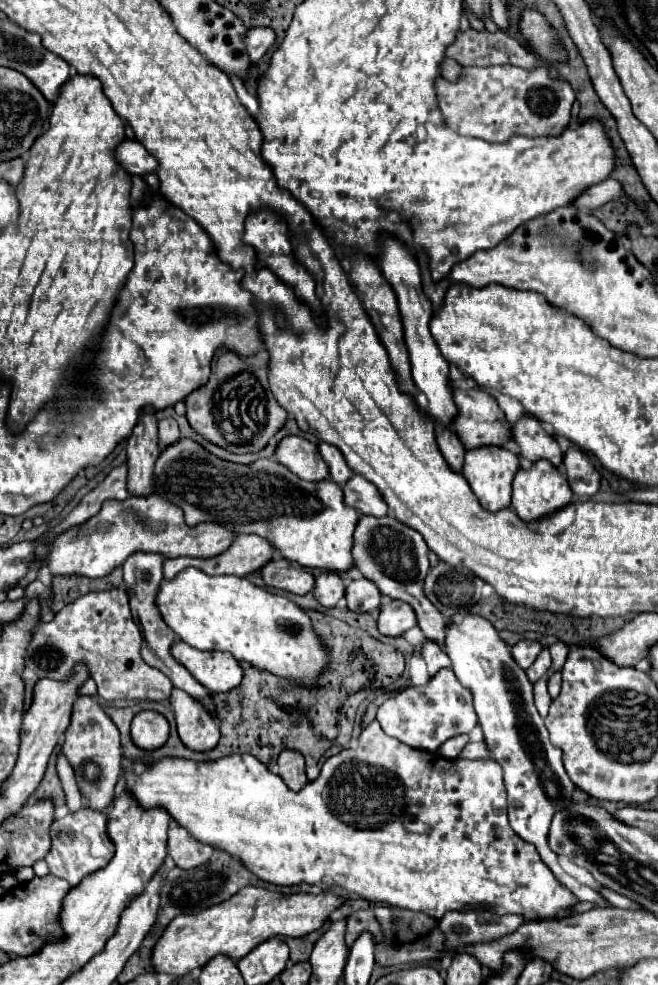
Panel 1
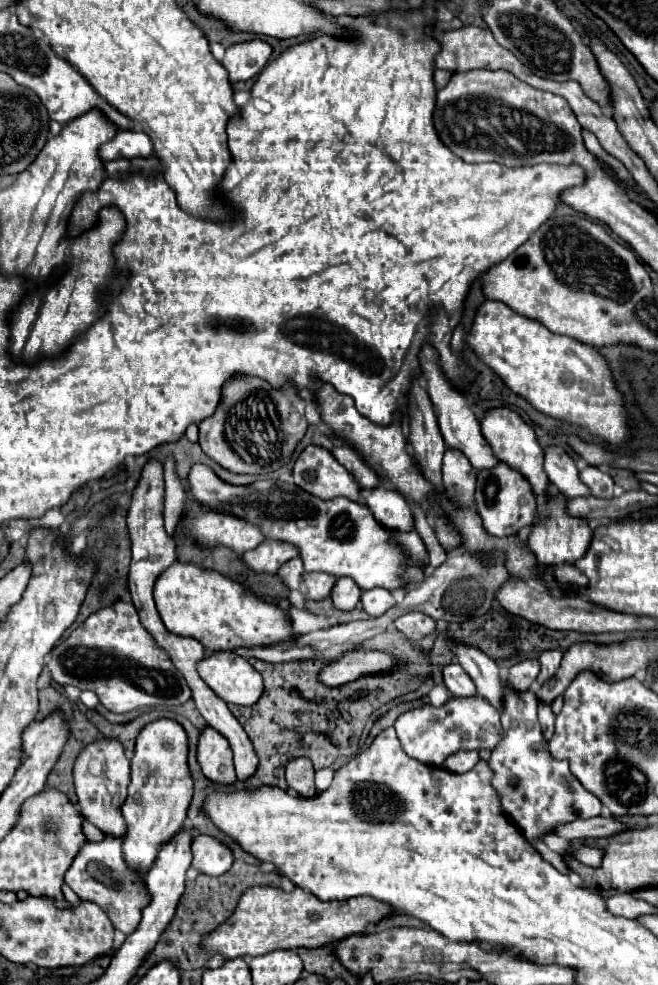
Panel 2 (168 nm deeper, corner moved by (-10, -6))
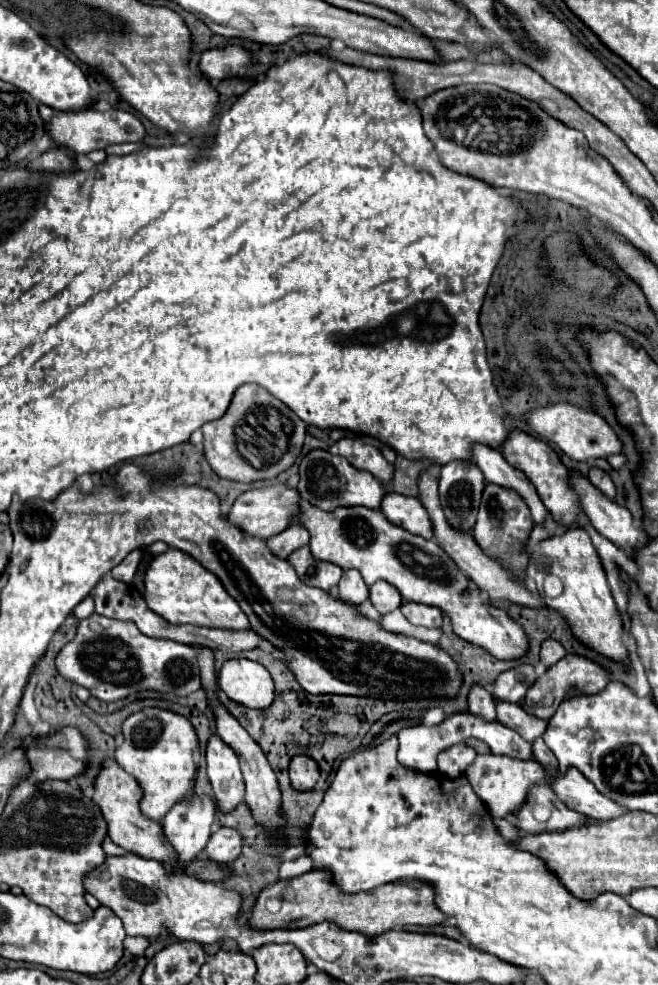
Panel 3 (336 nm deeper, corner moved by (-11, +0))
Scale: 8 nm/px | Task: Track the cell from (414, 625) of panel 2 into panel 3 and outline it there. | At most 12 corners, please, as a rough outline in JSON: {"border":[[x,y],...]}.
{"border":[[401,604],[403,616],[413,626],[437,628],[443,614],[435,606]]}

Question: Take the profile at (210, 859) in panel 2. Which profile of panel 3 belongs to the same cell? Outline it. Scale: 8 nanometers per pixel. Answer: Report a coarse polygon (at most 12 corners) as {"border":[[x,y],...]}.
{"border":[[221,826],[203,852],[213,862],[229,864],[241,854],[243,836]]}

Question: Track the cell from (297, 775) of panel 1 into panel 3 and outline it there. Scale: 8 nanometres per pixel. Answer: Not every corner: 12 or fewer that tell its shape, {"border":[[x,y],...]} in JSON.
{"border":[[293,756],[289,778],[295,790],[313,790],[319,766],[309,756]]}

